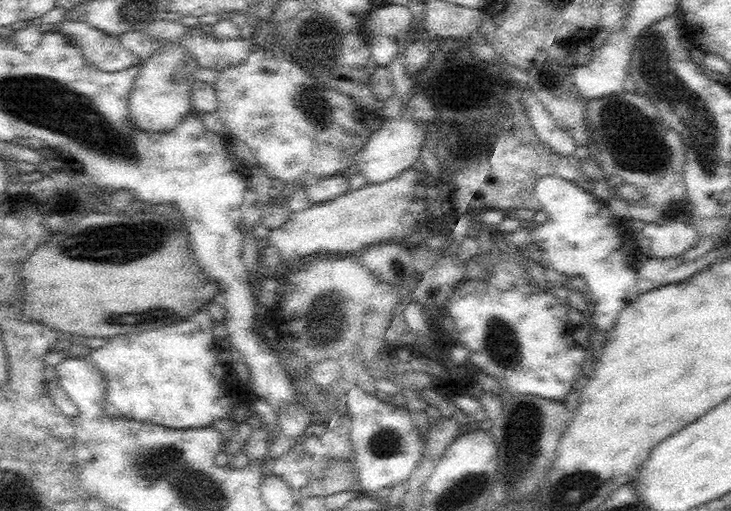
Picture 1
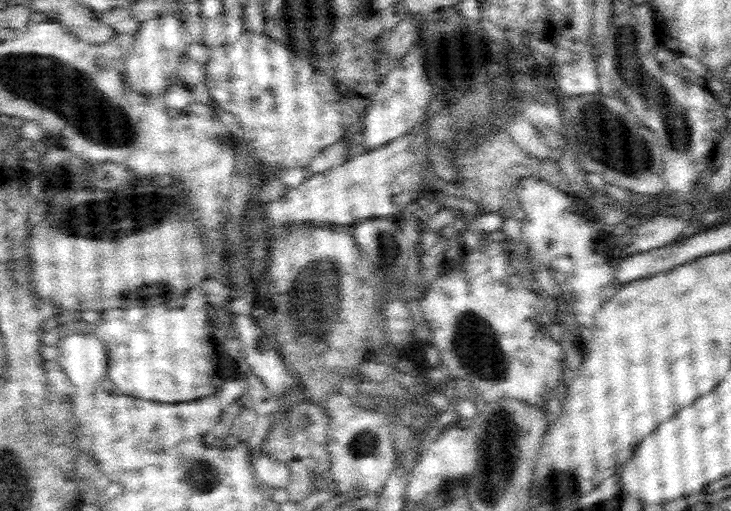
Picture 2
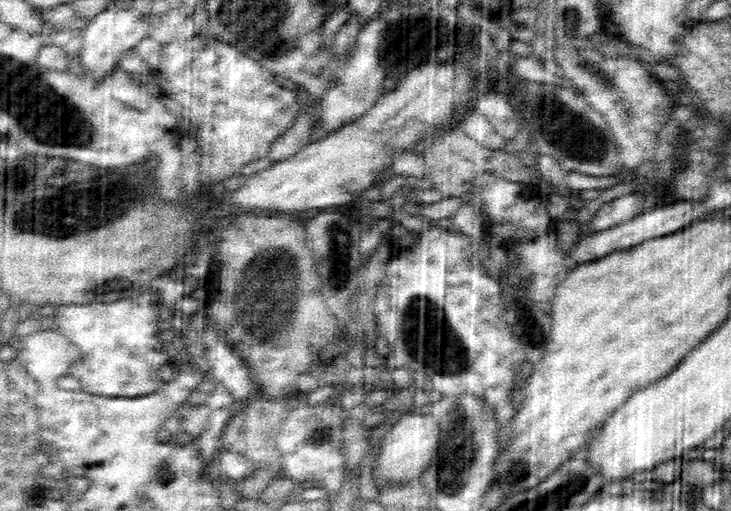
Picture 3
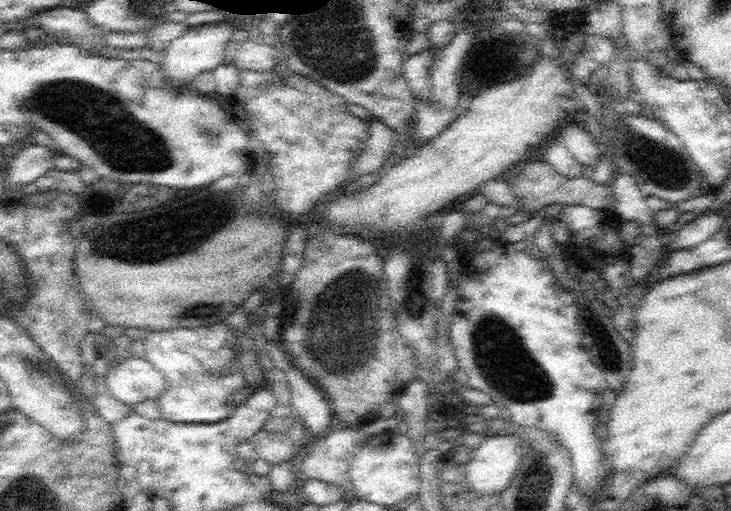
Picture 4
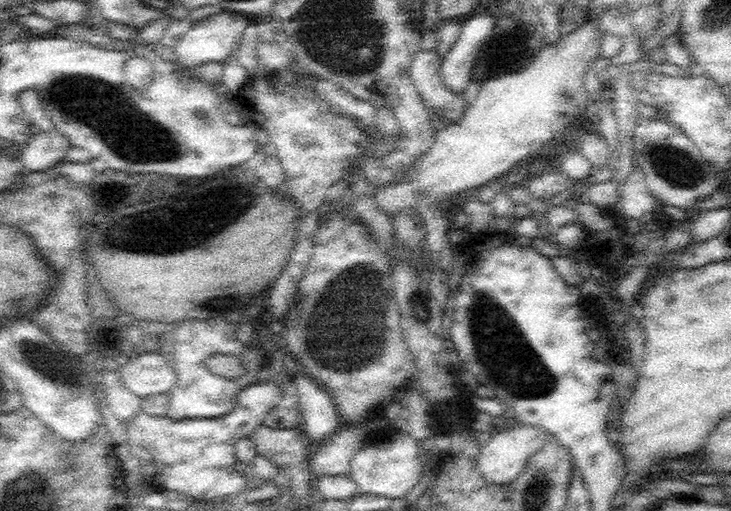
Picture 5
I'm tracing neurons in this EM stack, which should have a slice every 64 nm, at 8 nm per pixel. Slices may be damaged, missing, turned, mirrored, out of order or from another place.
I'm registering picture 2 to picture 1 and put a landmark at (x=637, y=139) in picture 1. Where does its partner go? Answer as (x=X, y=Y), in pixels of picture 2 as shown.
(x=612, y=137)

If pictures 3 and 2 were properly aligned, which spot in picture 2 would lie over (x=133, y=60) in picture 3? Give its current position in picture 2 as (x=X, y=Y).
(x=185, y=65)

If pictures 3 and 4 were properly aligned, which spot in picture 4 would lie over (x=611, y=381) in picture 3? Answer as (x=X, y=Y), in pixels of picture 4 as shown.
(x=689, y=404)

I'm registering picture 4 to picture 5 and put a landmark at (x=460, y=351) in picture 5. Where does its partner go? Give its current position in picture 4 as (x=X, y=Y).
(x=455, y=356)

